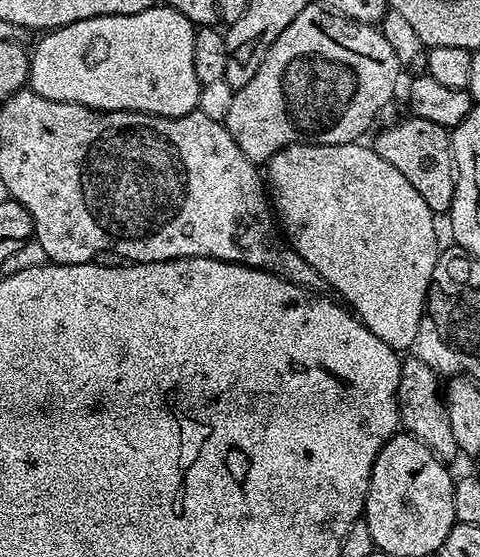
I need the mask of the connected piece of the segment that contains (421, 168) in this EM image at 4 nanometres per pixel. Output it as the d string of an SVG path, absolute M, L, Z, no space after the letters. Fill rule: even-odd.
M413 115L407 121L398 121L382 129L372 140L372 148L384 163L392 163L428 203L435 215L446 215L454 198L454 156L450 150L450 133L447 126L432 123Z

